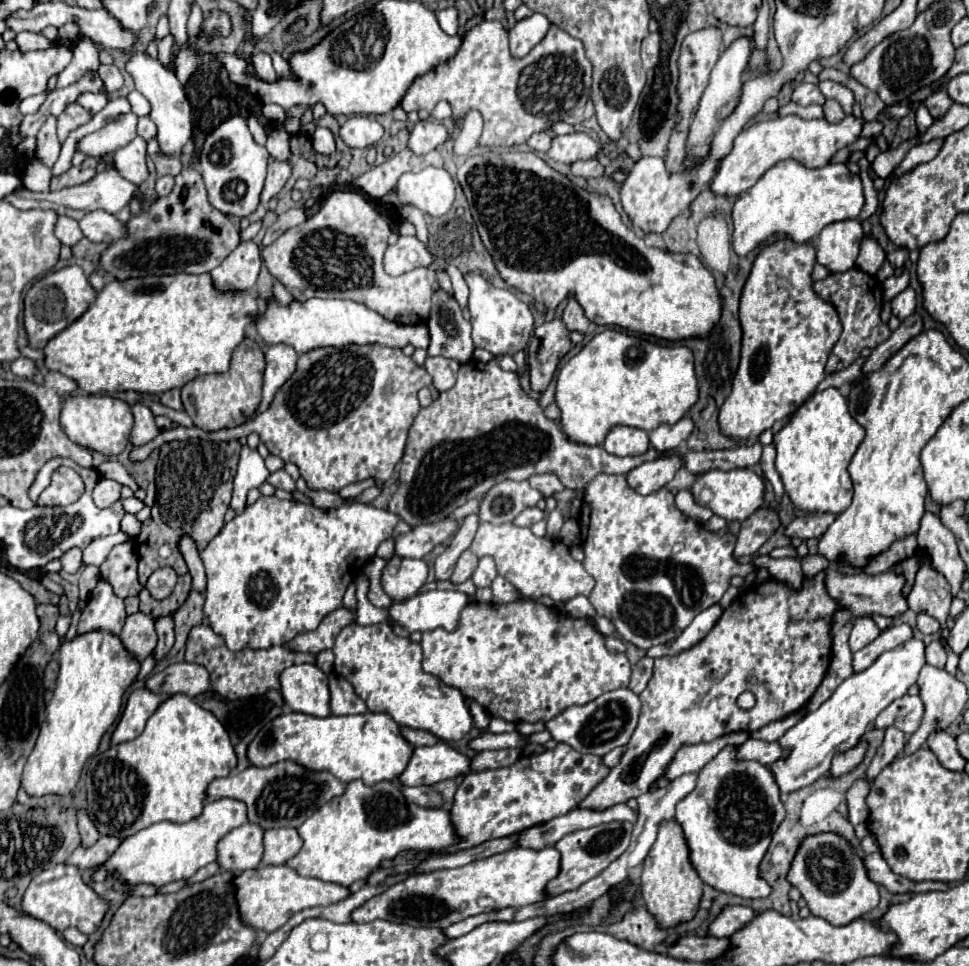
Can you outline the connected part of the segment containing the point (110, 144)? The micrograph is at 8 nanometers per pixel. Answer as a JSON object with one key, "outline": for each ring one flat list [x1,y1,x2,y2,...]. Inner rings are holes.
{"outline":[[134,112,122,114,116,120,108,122,104,128,88,134,84,140,80,140,78,150,84,152,86,156,102,156,102,154,112,154,116,148,122,148,130,140,136,138,136,122,138,116]]}

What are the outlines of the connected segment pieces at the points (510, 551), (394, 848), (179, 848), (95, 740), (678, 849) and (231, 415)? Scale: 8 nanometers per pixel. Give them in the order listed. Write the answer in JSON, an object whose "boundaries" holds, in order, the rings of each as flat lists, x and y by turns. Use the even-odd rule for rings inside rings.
{"boundaries":[[[480,524,470,550,476,556,492,556,496,560,498,574,512,582,522,596,550,596,556,602,566,602,578,594,588,596,588,592,592,592,592,576,588,576,584,566,570,556,568,546,560,540,536,538,530,528,518,528,514,524]],[[362,780,346,784,344,796,324,804,324,808,314,812,298,832,304,840,304,848,288,860,288,866,296,868,300,876,342,886,368,878,384,860,394,860,400,852,442,852,460,842,450,810,408,804,394,782,366,786]],[[232,798,208,800,202,816,186,824,158,822,158,824,152,824,150,828,136,832,134,836,128,836,120,844,120,848,110,856,104,868,96,870,92,880,102,882,108,876,108,872,118,872,120,878,130,884,144,882,144,884,164,886,174,880,188,880,196,874,196,870,216,860,216,844,222,840,222,836,246,822,248,822,248,816,246,816,244,802,232,800]],[[88,632,84,636,76,636,70,642,64,640,58,652,58,662,60,662,60,672,58,672,54,698,46,706,46,722,40,728,38,742,22,774,22,788,26,790,28,796,46,796,46,794,70,796,72,794,72,788,76,786,86,760,98,750,102,736,116,722,122,708,124,692,136,680,136,674,140,670,140,664,136,664,136,660,128,660,128,652,124,652,120,638,108,636,108,632]],[[672,820,664,824,664,828,660,828,660,836,656,838,652,852,644,860,644,872,640,880,642,898,658,928,674,928,696,916,704,882,700,880,700,876,696,876,692,864,688,864,688,848,684,848,684,840,680,840,680,828,676,828]],[[242,342,232,356,230,370,224,374,208,374,198,376,187,384,192,384,192,412,187,412,191,417,194,426,202,430,222,430,222,428,234,428,250,420,250,416,256,412,260,404,262,394,262,374,264,374,264,352,254,342,254,348,250,350,246,342]]]}

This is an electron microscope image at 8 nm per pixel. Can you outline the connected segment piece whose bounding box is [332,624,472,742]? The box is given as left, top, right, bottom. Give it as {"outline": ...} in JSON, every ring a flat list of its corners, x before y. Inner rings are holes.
{"outline":[[388,624,346,626,334,644,334,672,348,678,370,712,390,714,400,726,428,730,440,740,456,742,472,730,472,714,460,690,426,674,420,666,422,648,410,638,400,638]]}

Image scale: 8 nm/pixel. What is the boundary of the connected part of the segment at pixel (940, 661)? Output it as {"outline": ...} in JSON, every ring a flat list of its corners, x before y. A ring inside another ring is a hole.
{"outline":[[934,640,932,644,926,646,926,660,928,660,928,664,932,664,936,668,944,668,946,652,944,652,944,646,938,640]]}

